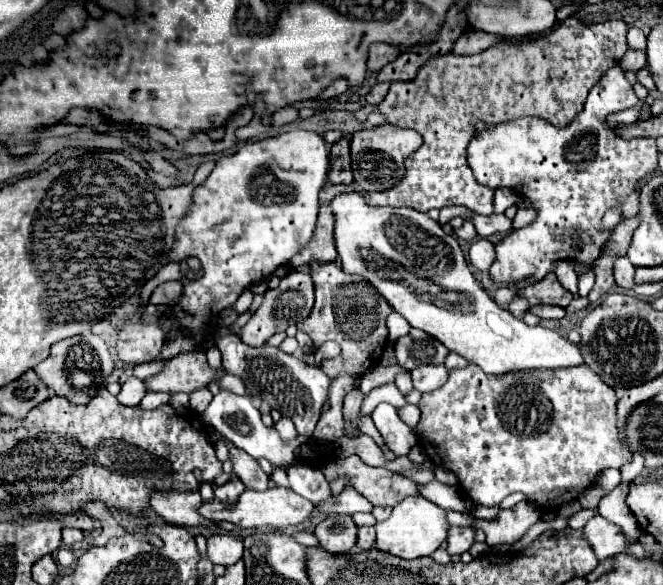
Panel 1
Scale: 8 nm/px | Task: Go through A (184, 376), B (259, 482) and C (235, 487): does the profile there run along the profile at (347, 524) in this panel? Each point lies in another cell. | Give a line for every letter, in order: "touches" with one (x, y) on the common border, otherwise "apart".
A: apart
B: apart
C: apart

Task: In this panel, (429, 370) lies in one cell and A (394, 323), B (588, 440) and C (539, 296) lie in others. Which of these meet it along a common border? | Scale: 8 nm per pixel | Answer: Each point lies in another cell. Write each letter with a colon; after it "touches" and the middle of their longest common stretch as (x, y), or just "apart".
A: apart
B: touches (438, 387)
C: apart

